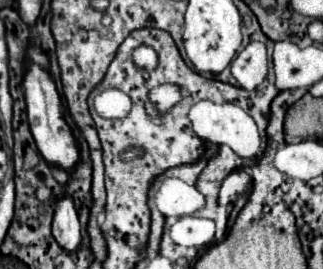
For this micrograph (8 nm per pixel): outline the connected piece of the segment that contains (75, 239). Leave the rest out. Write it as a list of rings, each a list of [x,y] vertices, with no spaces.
[[[70,196],[58,198],[54,202],[52,236],[68,252],[74,252],[80,244],[80,222]]]

